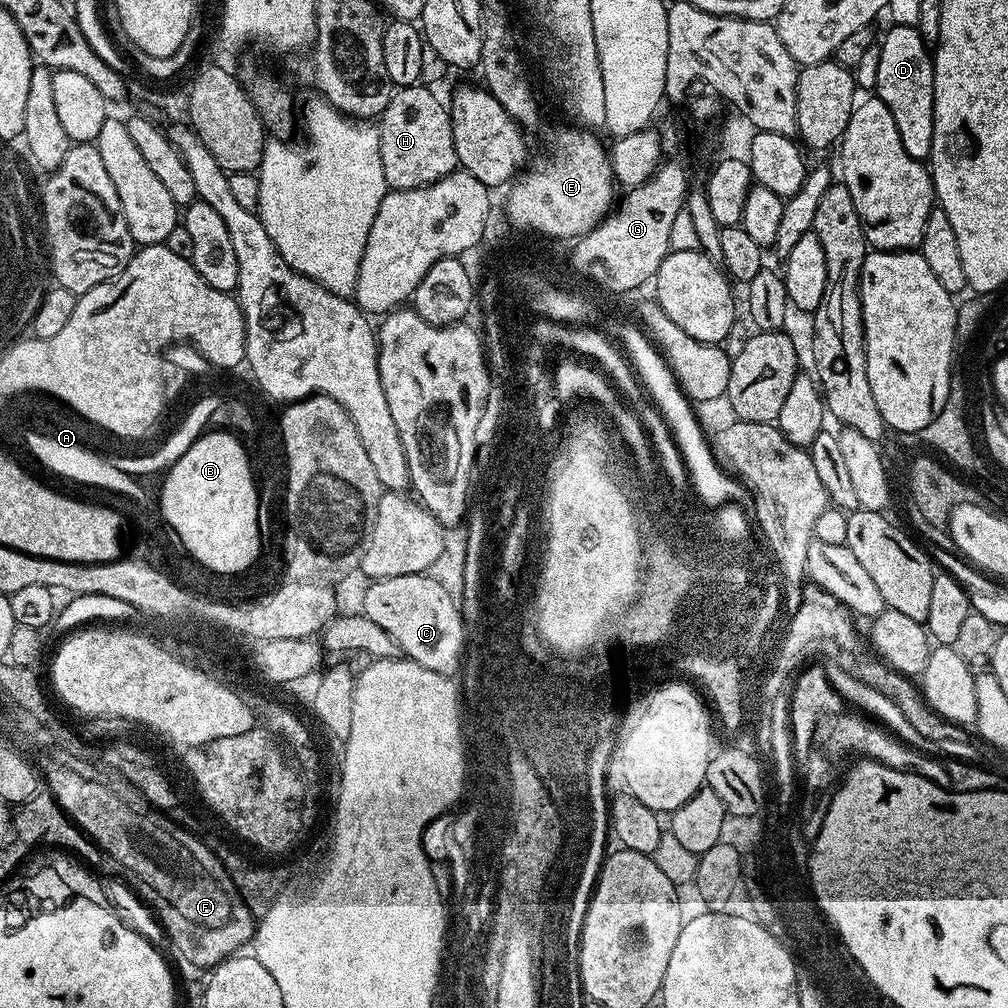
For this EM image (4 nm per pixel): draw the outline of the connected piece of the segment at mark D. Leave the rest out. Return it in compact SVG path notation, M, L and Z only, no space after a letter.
M892 24L889 32L878 40L881 54L879 55L877 84L874 94L886 107L894 118L894 126L898 126L898 138L902 138L902 146L910 158L921 162L927 161L932 154L934 142L934 56L929 45L924 43L919 27L910 24Z

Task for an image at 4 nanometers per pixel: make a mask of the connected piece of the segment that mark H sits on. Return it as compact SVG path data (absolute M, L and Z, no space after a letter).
M419 82L408 88L396 88L392 93L386 110L378 117L380 129L380 157L382 158L382 174L389 189L421 188L427 184L446 178L451 172L457 171L458 161L454 150L454 134L449 109L435 96L431 87Z

